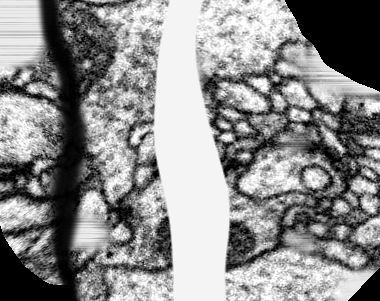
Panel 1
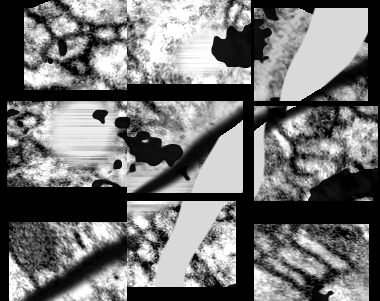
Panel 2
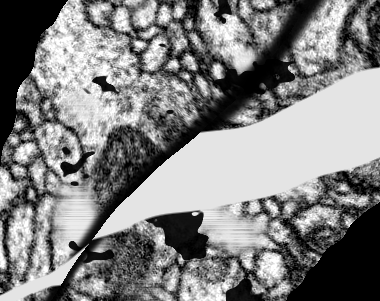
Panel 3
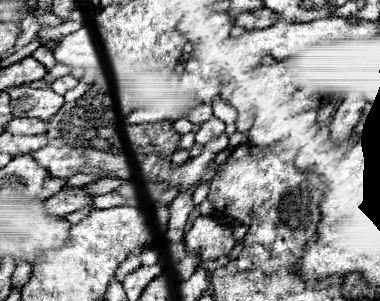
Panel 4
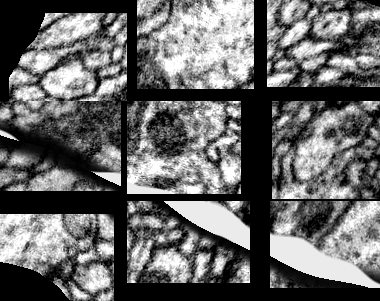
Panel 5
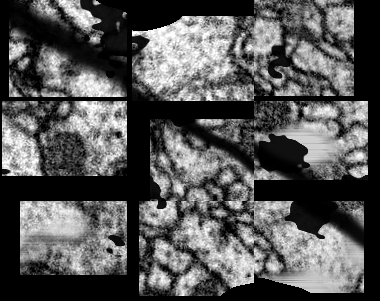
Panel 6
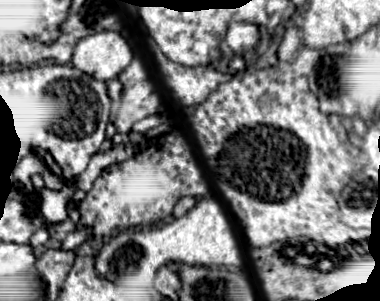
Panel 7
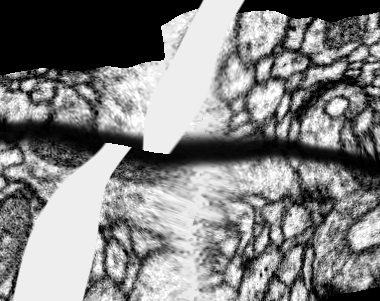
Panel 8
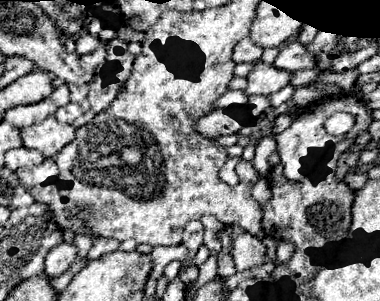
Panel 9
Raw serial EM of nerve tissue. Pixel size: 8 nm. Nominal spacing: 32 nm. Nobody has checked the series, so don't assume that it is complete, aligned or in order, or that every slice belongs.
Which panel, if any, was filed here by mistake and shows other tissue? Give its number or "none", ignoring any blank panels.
7

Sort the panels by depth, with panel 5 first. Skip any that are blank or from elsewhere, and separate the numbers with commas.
5, 3, 1, 9, 8, 2, 6, 4

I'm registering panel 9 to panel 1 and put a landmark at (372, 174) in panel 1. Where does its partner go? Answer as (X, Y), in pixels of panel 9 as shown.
(374, 85)

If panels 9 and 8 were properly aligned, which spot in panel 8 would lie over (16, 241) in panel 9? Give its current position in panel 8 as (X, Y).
(5, 226)

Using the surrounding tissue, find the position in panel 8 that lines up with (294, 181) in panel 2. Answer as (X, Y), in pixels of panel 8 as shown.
(31, 170)

